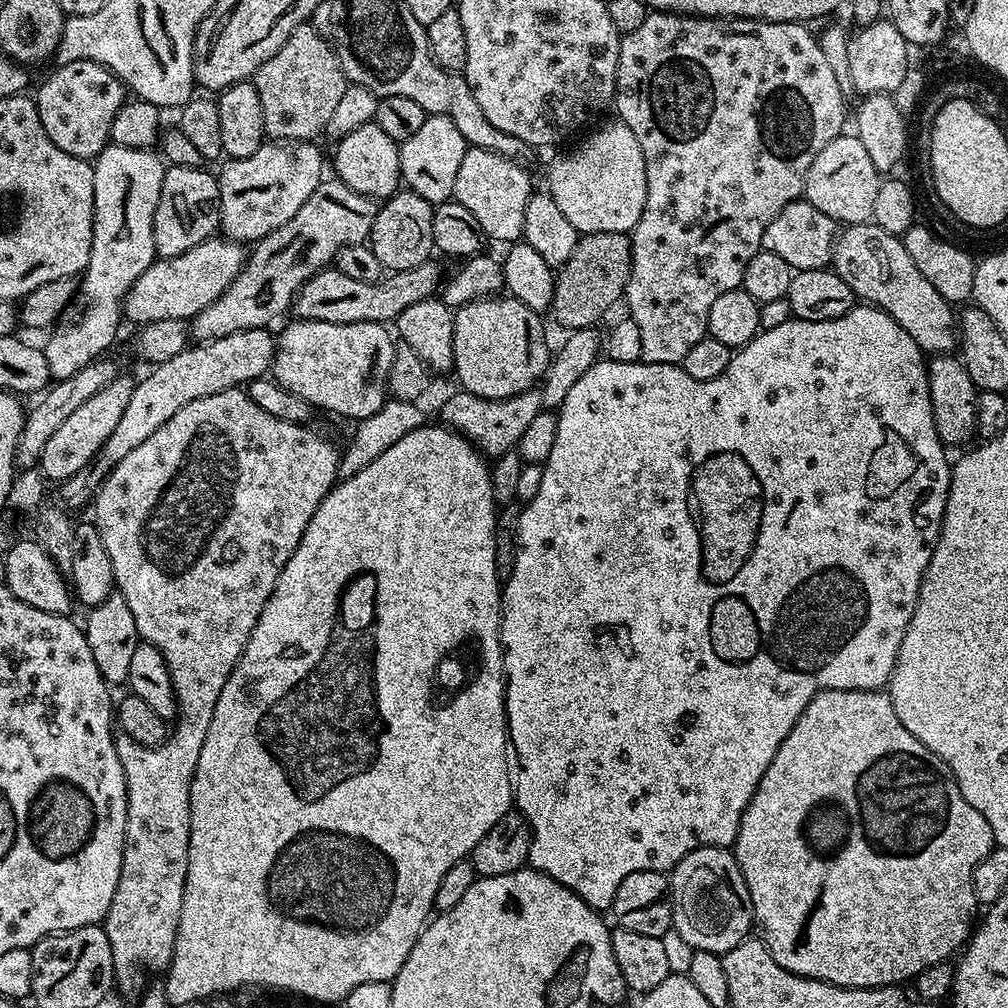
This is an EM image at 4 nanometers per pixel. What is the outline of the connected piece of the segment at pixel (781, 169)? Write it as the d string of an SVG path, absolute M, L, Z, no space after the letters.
M649 11L646 22L642 22L642 26L638 26L638 30L633 32L625 32L620 38L620 53L618 54L618 78L616 79L616 98L614 101L614 109L616 108L618 120L624 123L634 132L638 138L638 144L642 148L642 156L645 158L646 170L646 198L645 208L642 210L639 222L633 226L630 231L630 239L632 242L632 265L630 266L630 274L628 275L628 285L624 287L623 299L628 300L627 315L638 326L638 335L642 337L642 354L640 360L645 364L675 364L683 365L686 354L697 344L700 339L708 335L708 319L710 318L710 306L714 306L715 300L722 298L722 294L726 294L730 290L741 287L744 283L744 275L746 274L746 266L750 262L750 258L754 258L754 254L761 251L762 245L760 239L764 233L764 228L770 226L770 222L774 222L777 214L786 207L790 202L801 199L804 195L804 183L806 182L806 174L810 170L810 162L814 162L814 158L818 158L822 146L826 146L826 142L830 142L835 136L841 135L845 131L844 128L844 100L846 93L838 86L838 78L834 78L834 70L830 67L830 62L826 62L826 54L822 54L822 46L820 45L817 33L811 32L811 27L805 26L803 23L791 20L790 22L770 22L769 20L738 20L735 18L717 18L715 16L682 16L678 12L657 12Z

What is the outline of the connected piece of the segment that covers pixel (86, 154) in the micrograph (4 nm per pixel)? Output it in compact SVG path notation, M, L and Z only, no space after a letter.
M79 60L53 69L48 80L42 81L40 89L34 92L38 118L58 150L91 161L110 143L112 123L126 102L124 83L98 62Z

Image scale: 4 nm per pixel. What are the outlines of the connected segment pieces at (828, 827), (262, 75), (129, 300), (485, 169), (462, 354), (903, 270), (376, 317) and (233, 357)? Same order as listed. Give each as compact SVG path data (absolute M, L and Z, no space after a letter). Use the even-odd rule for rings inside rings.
M826 690L818 692L810 702L810 706L806 706L806 710L802 710L798 722L794 722L794 726L790 730L790 734L786 734L782 746L778 746L778 754L774 754L774 762L770 762L766 774L762 774L762 782L758 782L758 790L754 790L754 794L742 814L742 822L734 845L734 855L742 870L746 890L750 890L752 914L755 927L758 929L759 939L764 941L764 947L768 949L774 962L778 962L778 966L790 970L795 976L805 976L811 980L821 980L843 988L886 988L903 985L905 983L903 980L911 981L922 970L926 970L926 966L934 966L938 962L952 958L952 955L955 957L965 947L966 941L974 931L972 919L975 918L976 911L978 911L978 905L974 898L974 886L972 885L974 870L978 866L978 862L982 862L982 858L986 858L986 854L992 852L993 847L990 822L986 822L986 818L982 818L982 814L978 814L978 810L974 810L974 806L970 806L970 802L966 802L966 798L962 798L962 790L958 790L958 782L952 771L946 766L946 762L942 762L942 758L938 758L926 746L922 746L922 742L918 742L918 738L914 738L914 734L910 734L910 730L906 730L906 726L902 726L902 722L898 722L898 714L894 714L894 702L887 691Z
M311 23L299 24L286 38L282 50L274 54L256 71L254 83L258 98L262 98L264 131L273 141L315 141L319 132L327 129L342 94L348 89L349 79L338 62L332 45L318 34Z
M213 238L186 250L186 254L165 256L152 261L142 278L134 282L122 308L136 326L162 322L162 318L191 321L206 306L210 306L238 278L246 261L243 243L227 238Z
M469 147L467 154L462 158L462 166L458 166L458 182L454 182L455 203L466 206L466 210L470 210L474 218L478 218L478 223L482 225L485 237L489 241L516 242L523 237L526 202L532 197L534 191L532 180L524 168L527 167L523 163L506 158L502 154L473 147Z
M501 294L486 300L464 304L454 312L454 376L460 379L459 387L487 400L505 400L523 392L533 391L543 381L550 361L548 340L544 337L541 313L530 310L512 296Z
M874 222L849 224L836 237L831 267L857 298L890 314L914 338L921 352L948 354L957 347L958 316L952 313L955 312L953 305L914 266L901 237L882 230Z
M436 258L422 262L422 266L385 275L378 282L358 282L355 278L342 274L335 266L329 266L323 272L311 276L302 286L302 290L292 302L291 311L296 312L295 315L302 320L335 324L374 322L387 325L389 322L395 322L402 310L406 310L406 306L433 299L441 284L440 264Z
M251 328L238 334L226 334L217 340L205 340L184 348L182 354L174 354L174 358L155 365L151 369L152 373L144 381L141 379L137 383L125 413L118 421L118 426L114 426L114 434L110 434L107 442L100 447L91 467L83 468L59 485L59 499L73 509L82 507L87 500L89 503L112 467L122 462L122 458L126 458L126 454L130 454L134 446L142 446L142 442L146 442L146 438L150 438L150 434L154 434L158 426L170 422L170 418L174 418L174 414L178 414L182 406L190 406L190 402L198 398L222 394L231 388L246 386L251 380L267 377L276 356L277 342L277 337L270 333L268 328Z

